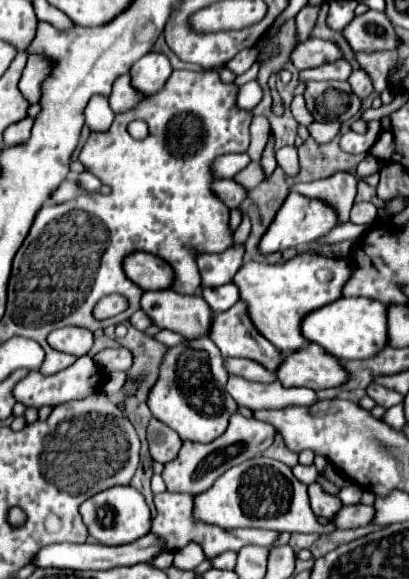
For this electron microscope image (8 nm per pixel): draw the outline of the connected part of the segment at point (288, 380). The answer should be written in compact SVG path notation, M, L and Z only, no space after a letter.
M311 343L303 351L285 357L277 379L285 387L307 387L313 391L337 389L351 379L345 365L329 355L321 345Z

